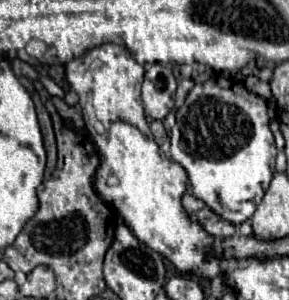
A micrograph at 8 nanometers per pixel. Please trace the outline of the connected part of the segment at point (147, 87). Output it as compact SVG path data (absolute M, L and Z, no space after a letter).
M146 78L142 84L142 104L148 118L164 120L174 108L174 98L166 90L156 88L156 84Z

